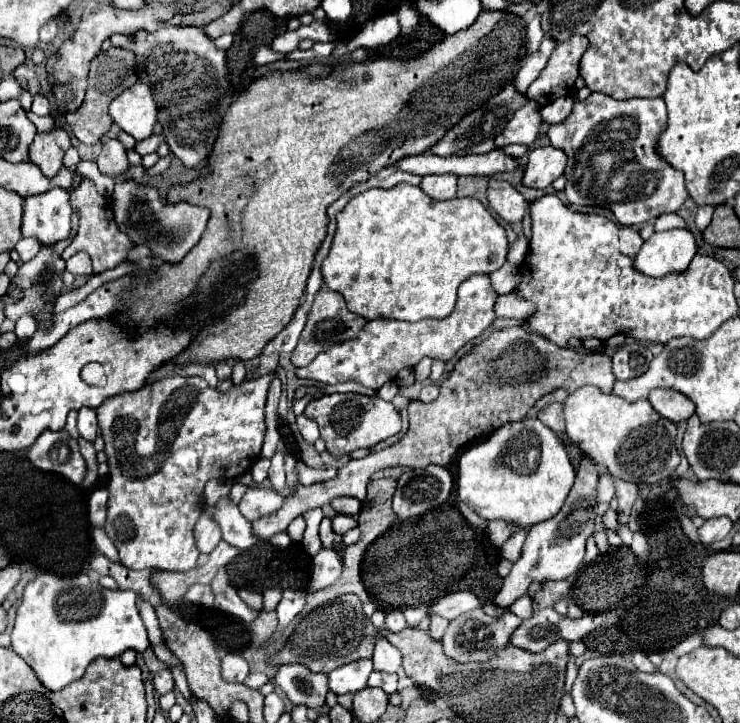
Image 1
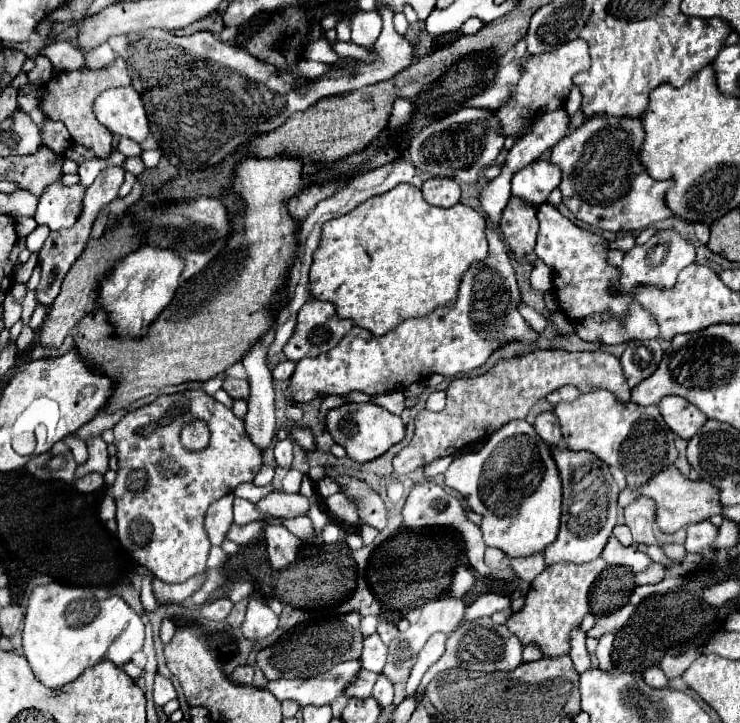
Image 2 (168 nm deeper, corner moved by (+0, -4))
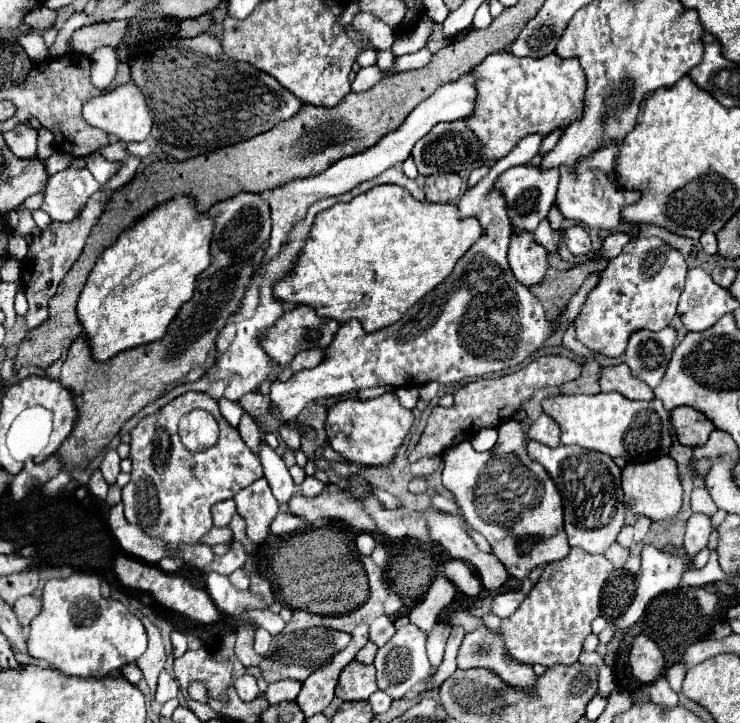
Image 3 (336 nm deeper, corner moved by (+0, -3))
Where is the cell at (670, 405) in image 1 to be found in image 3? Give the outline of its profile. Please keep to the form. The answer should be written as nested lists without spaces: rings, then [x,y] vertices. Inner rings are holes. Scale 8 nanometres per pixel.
[[[682,406],[672,410],[672,428],[680,444],[694,448],[708,442],[714,424],[706,416],[702,416],[702,412]]]

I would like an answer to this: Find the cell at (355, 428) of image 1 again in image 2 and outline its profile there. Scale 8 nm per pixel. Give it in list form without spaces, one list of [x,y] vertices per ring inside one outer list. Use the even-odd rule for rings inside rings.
[[[346,403],[342,407],[330,409],[326,415],[326,429],[334,443],[342,445],[350,459],[358,463],[372,461],[386,453],[394,443],[404,439],[404,423],[398,415],[374,405],[374,403]]]

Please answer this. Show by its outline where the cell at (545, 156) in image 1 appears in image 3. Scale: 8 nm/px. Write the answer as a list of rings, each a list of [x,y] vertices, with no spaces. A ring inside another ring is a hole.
[[[514,166],[508,168],[498,180],[496,180],[496,190],[504,194],[504,200],[508,204],[508,218],[512,224],[514,234],[522,232],[534,232],[534,228],[548,216],[550,206],[554,204],[556,198],[556,186],[560,180],[560,172],[554,170],[540,170],[532,166]]]

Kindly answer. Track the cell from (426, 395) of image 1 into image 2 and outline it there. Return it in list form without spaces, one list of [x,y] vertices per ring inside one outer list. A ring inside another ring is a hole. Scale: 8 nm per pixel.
[[[432,391],[426,399],[426,409],[430,411],[440,411],[446,403],[446,393],[444,391]]]

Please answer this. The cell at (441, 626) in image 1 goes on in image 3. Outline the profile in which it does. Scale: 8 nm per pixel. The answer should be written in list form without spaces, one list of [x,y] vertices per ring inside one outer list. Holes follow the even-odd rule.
[[[436,624],[434,630],[432,630],[432,634],[428,636],[426,650],[428,650],[430,664],[432,664],[434,668],[442,664],[442,658],[444,658],[444,646],[446,646],[448,634],[450,634],[450,626],[448,626],[448,624]]]

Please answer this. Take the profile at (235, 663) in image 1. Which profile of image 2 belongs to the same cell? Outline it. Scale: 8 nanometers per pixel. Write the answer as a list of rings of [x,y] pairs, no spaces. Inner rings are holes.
[[[238,665],[232,673],[232,681],[240,683],[240,685],[250,685],[254,677],[254,669],[250,665]]]

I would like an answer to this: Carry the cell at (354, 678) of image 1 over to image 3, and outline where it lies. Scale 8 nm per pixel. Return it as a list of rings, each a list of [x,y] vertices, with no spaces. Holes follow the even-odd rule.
[[[278,680],[278,682],[268,684],[264,698],[268,700],[268,704],[278,704],[282,700],[296,700],[300,688],[302,688],[302,684],[298,684],[294,680]]]

